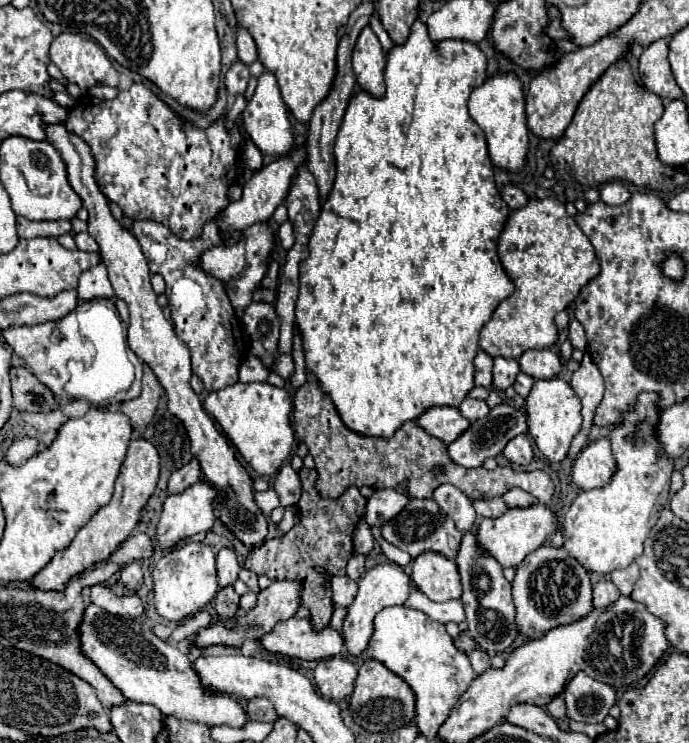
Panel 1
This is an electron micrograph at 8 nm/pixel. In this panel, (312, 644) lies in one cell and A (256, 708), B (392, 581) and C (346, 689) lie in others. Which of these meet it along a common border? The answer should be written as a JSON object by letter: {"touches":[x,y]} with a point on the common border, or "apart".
{"A":"apart","B":{"touches":[343,641]},"C":{"touches":[331,656]}}

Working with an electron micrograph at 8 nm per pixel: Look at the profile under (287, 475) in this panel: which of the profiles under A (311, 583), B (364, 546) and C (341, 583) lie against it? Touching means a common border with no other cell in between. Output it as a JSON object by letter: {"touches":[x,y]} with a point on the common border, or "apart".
{"A":{"touches":[301,488]},"B":"apart","C":"apart"}

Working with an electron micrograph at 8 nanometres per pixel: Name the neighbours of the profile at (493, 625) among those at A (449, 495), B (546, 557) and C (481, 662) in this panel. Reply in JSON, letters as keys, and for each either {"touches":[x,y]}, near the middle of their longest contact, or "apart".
{"A":{"touches":[468,529]},"B":{"touches":[514,608]},"C":{"touches":[484,651]}}

